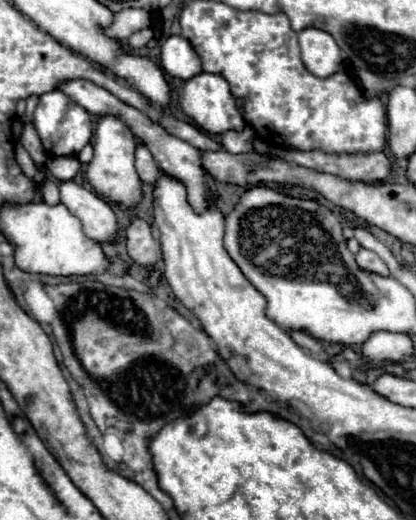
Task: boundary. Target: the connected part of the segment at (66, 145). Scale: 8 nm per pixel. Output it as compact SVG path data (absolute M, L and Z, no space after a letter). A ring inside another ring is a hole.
M54 89L50 93L42 93L38 97L38 105L36 105L32 123L40 135L40 141L46 149L46 153L52 157L78 155L82 151L82 147L90 143L90 137L92 137L92 121L90 121L88 111L82 109L80 105L76 105L74 101L70 101L70 97L66 97L58 89Z

